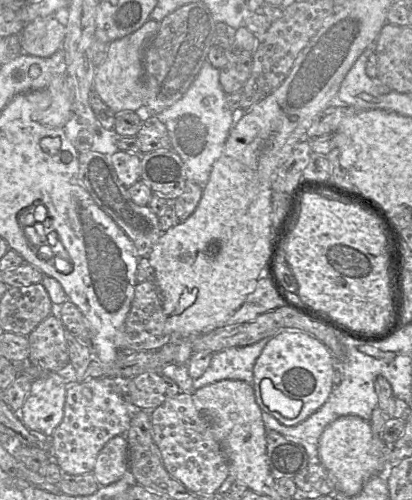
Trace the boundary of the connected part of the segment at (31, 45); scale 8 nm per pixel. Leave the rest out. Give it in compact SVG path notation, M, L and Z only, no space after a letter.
M54 16L38 17L25 24L21 33L21 49L24 53L48 58L63 45L65 28Z

